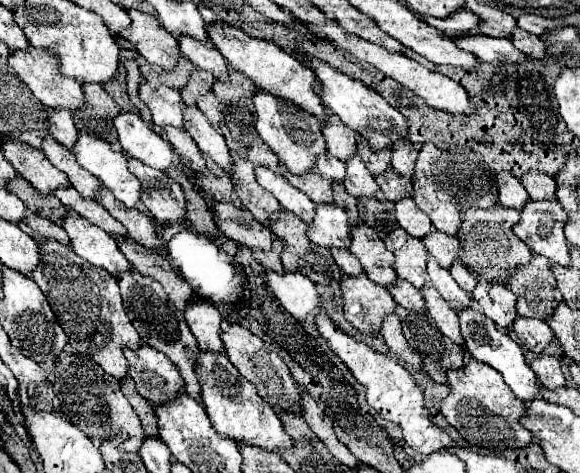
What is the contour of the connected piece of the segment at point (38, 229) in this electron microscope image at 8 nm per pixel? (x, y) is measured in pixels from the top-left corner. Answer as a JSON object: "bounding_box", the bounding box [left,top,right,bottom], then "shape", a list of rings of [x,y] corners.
{"bounding_box":[17,213,69,245],"shape":[[[27,213],[27,217],[17,223],[17,227],[19,227],[21,231],[25,231],[29,237],[33,237],[37,243],[41,243],[43,239],[51,237],[51,239],[63,243],[63,245],[69,245],[67,233],[63,233],[63,229],[61,229],[57,223],[53,223],[53,221],[45,219],[45,217]]]}

